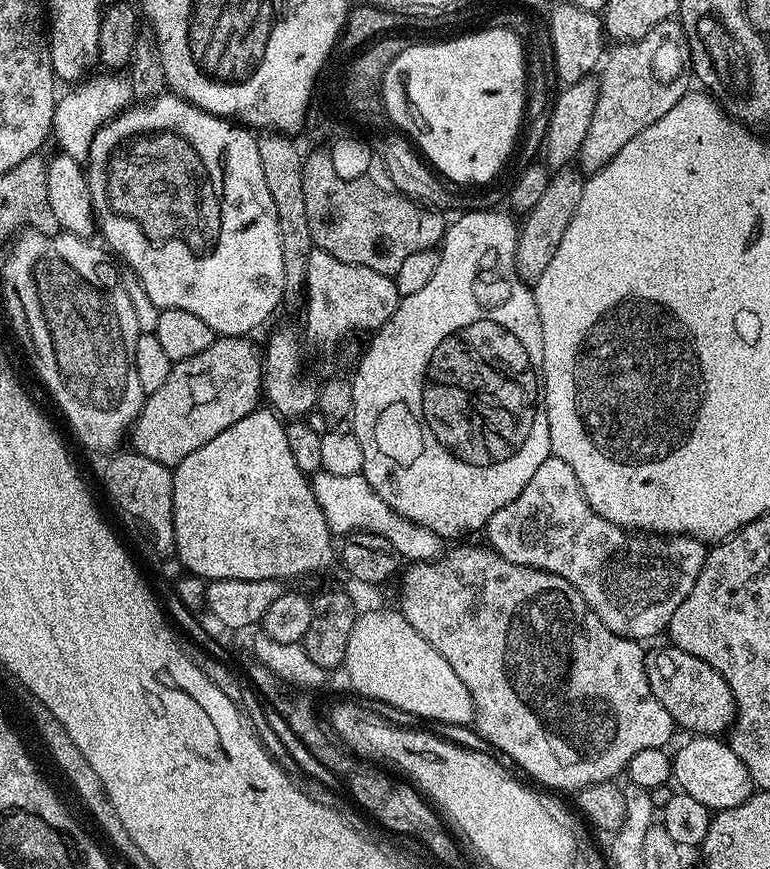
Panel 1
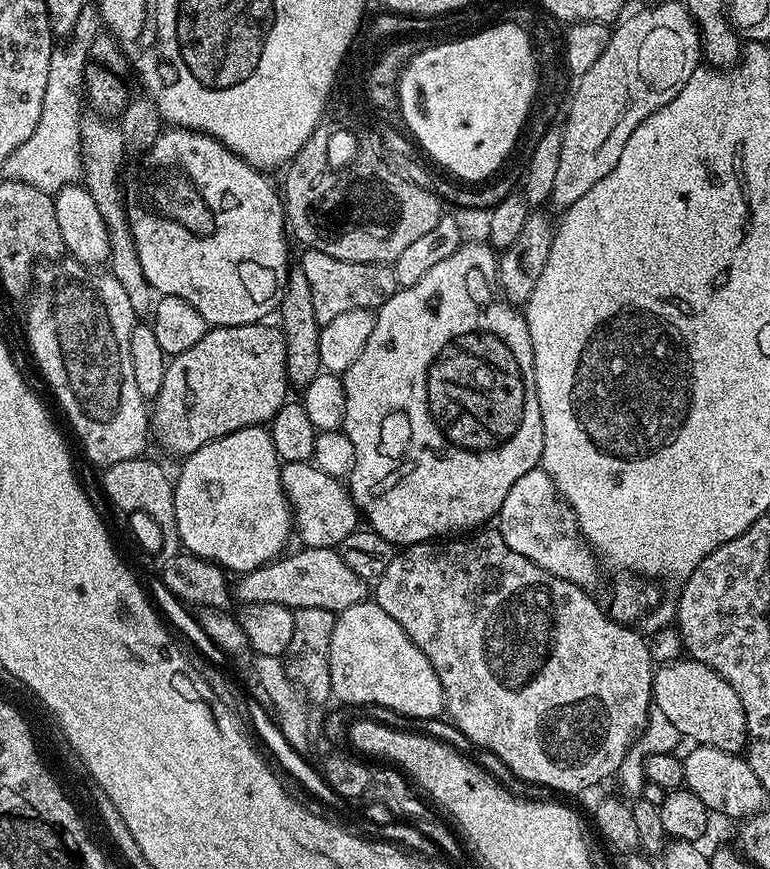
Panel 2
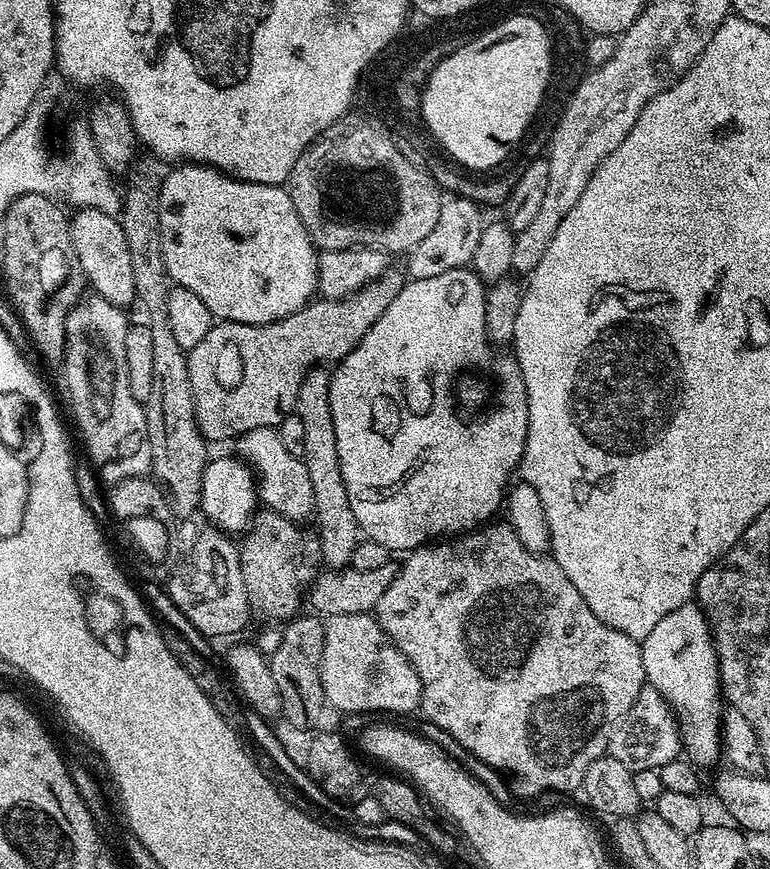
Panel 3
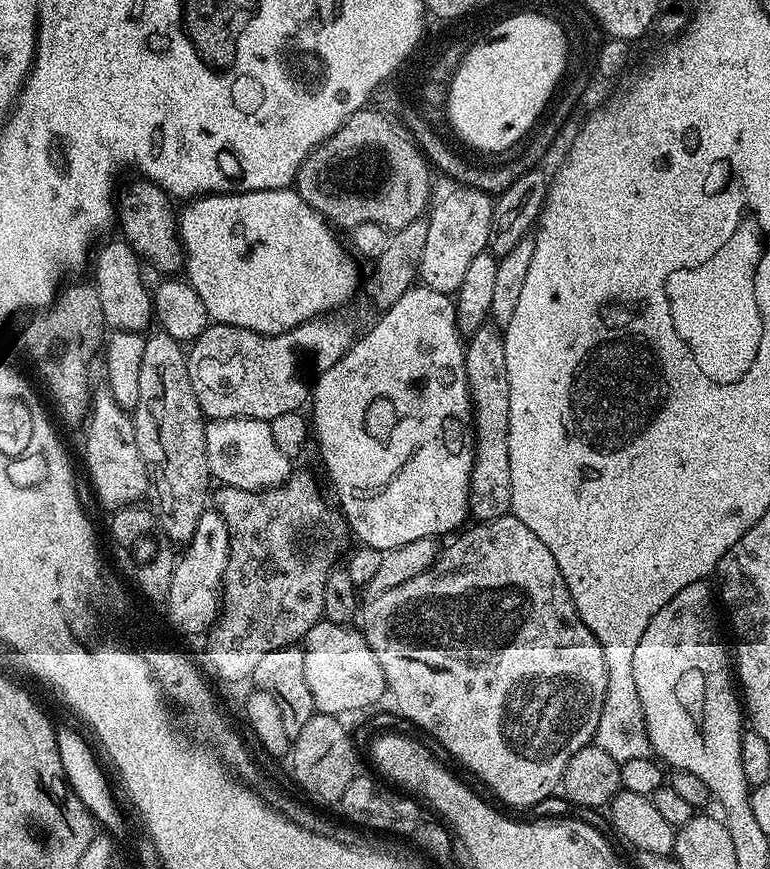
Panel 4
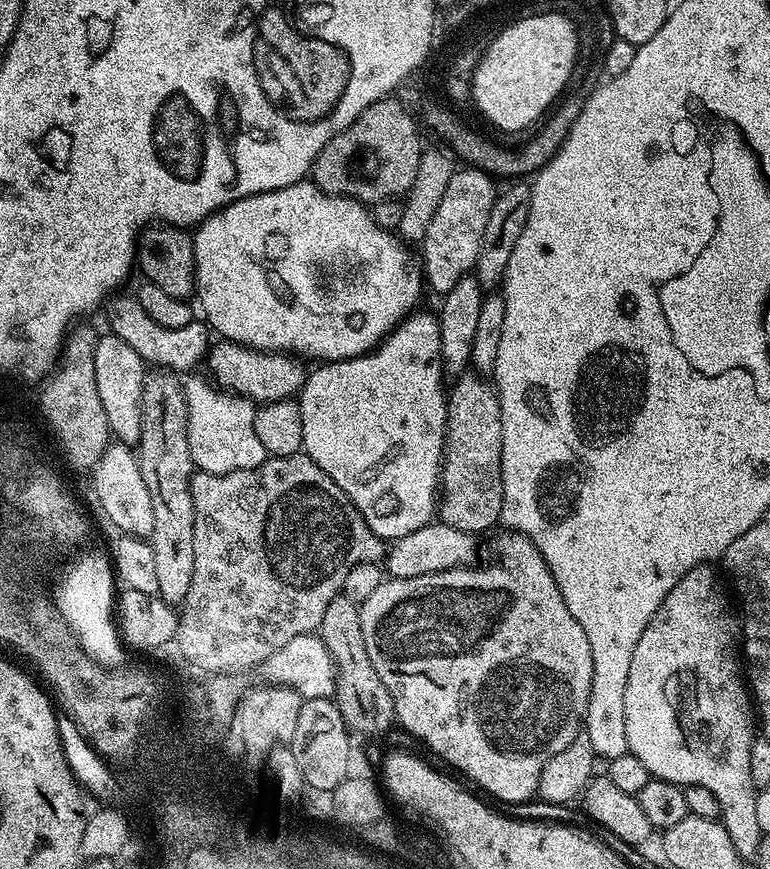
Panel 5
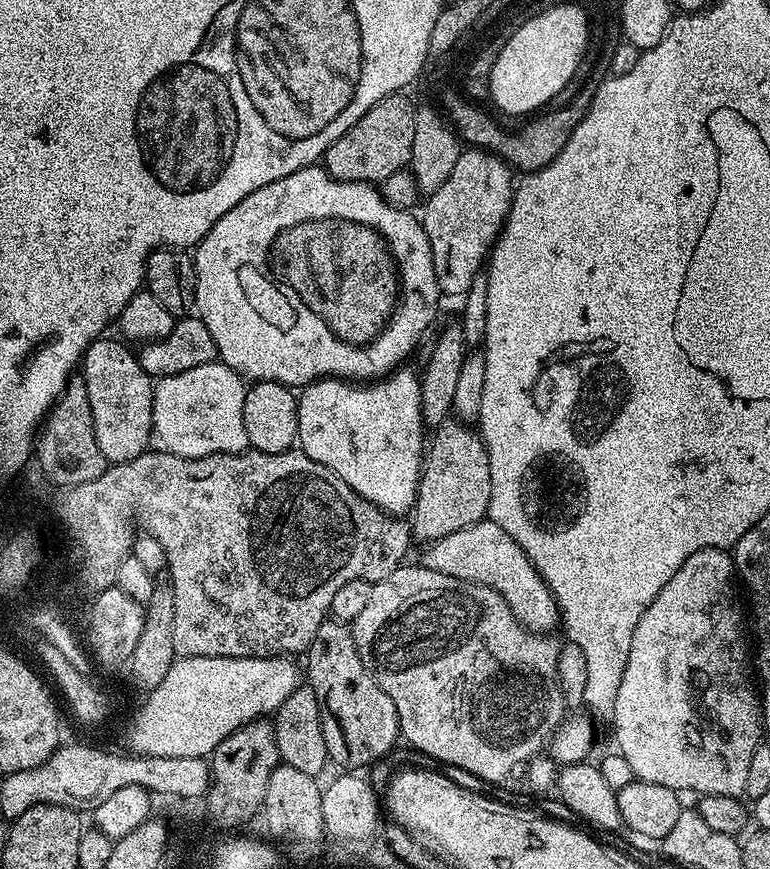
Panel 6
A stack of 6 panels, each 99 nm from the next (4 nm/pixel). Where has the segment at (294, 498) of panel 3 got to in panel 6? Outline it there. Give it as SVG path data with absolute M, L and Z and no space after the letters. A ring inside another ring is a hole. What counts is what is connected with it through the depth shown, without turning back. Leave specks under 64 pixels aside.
M222 362L194 366L182 374L162 376L152 390L152 434L165 452L186 458L217 456L223 452L243 452L249 447L242 406L245 377Z

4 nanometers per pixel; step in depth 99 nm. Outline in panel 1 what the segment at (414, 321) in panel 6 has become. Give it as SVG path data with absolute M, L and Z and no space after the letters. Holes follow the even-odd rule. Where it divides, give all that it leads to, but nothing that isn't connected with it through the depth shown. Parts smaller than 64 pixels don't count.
M175 94L154 96L125 108L110 122L103 124L98 134L94 134L94 142L90 146L86 161L86 175L92 195L92 211L98 217L99 231L104 231L103 243L132 267L129 269L140 279L150 302L154 302L156 308L190 310L190 314L202 318L202 322L206 322L206 326L210 326L214 334L247 337L252 334L248 332L254 331L263 322L264 304L270 303L275 296L283 297L282 238L278 234L278 210L274 210L274 198L270 198L266 177L262 175L262 158L258 158L258 139L247 127L237 126L231 119L223 116L210 114Z

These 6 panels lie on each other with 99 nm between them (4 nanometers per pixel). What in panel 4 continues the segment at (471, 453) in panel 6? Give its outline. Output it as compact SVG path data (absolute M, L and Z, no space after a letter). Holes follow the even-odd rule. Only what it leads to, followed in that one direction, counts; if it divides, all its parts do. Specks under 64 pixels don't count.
M486 322L472 336L467 337L464 361L468 389L472 395L472 426L476 450L468 491L468 507L473 521L487 522L499 516L509 515L512 507L508 449L510 382L506 378L504 338L501 329L495 323Z

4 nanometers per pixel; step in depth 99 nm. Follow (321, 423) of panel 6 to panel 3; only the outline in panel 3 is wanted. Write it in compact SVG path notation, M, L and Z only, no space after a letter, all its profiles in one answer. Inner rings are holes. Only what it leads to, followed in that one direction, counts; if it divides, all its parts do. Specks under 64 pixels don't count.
M468 266L446 270L446 274L437 274L435 278L409 279L398 298L390 302L386 314L382 314L382 318L370 326L356 349L331 369L330 414L334 418L338 462L346 482L350 510L354 510L354 518L361 533L367 539L386 546L389 553L407 554L437 538L470 532L489 523L499 508L501 511L509 487L508 479L520 467L528 433L528 395L515 355L508 350L497 350L488 339L485 291L486 285L480 275Z

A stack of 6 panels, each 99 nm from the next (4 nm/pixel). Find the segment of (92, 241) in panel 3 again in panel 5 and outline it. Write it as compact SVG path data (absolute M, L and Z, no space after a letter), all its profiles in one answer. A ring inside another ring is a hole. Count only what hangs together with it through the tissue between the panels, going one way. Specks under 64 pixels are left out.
M113 295L106 304L108 324L112 327L109 328L111 335L122 338L122 342L129 344L137 352L138 358L144 360L145 365L163 366L173 373L184 374L192 370L187 370L187 368L194 367L199 360L201 363L207 357L210 351L210 339L208 340L210 329L207 323L193 318L186 326L167 328L158 322L154 322L154 318L150 318L142 310L142 306L137 302L135 295L120 295Z

